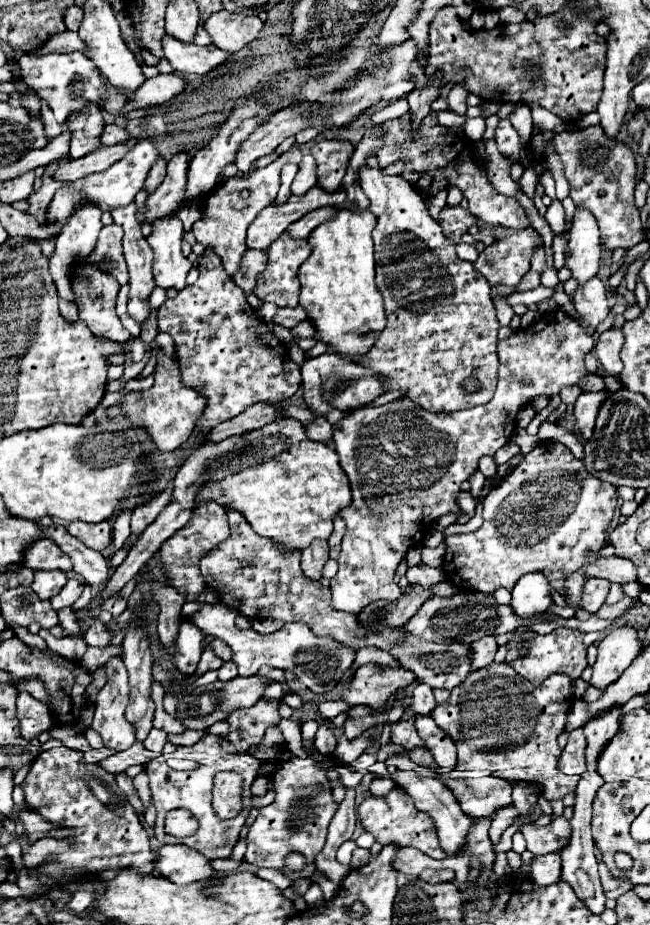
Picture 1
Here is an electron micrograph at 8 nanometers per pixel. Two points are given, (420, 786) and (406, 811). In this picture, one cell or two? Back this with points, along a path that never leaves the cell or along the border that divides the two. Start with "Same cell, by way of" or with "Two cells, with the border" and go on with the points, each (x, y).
Two cells, with the border (403, 790), (413, 798), (417, 809), (428, 813), (433, 818), (441, 847), (445, 850), (446, 856)

